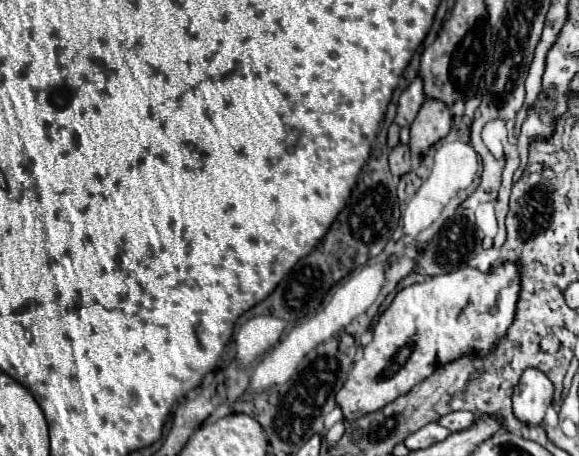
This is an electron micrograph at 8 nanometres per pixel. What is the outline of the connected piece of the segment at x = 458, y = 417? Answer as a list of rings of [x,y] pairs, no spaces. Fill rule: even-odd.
[[[455,411],[455,413],[449,413],[447,417],[439,419],[439,423],[443,427],[447,427],[449,431],[461,431],[467,425],[471,425],[473,421],[475,421],[475,415],[471,411]]]

